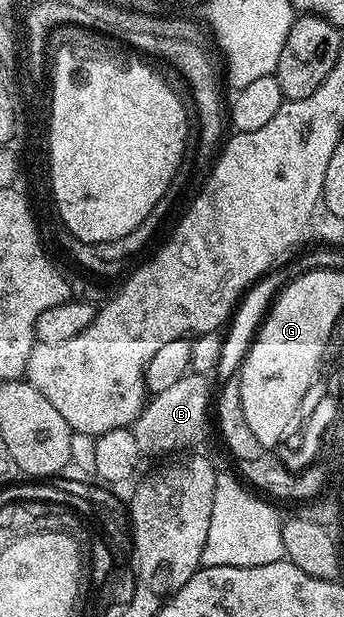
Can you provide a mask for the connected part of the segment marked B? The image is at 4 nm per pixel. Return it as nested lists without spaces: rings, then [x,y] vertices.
[[[191,372],[147,401],[132,427],[139,453],[170,454],[196,446],[205,438],[212,404],[208,381],[207,375]]]

